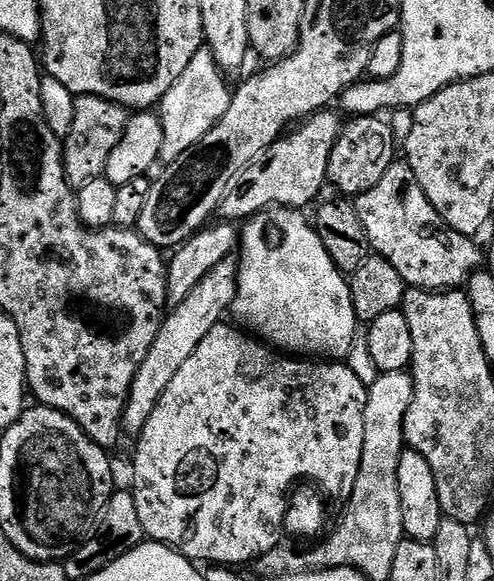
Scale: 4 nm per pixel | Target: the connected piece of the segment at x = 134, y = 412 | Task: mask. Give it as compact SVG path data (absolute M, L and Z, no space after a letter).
M236 254L229 255L187 297L182 303L176 304L166 314L165 320L161 322L161 329L155 339L155 345L151 347L151 353L147 353L147 358L143 365L139 367L139 373L135 375L135 381L129 390L125 412L121 418L121 429L126 436L136 437L143 433L147 425L147 420L151 418L151 413L155 413L155 405L159 405L159 397L167 390L167 385L179 373L179 368L191 358L191 353L199 349L199 343L211 333L211 329L222 326L221 319L227 313L232 312L233 303L237 299L237 269L239 259Z

